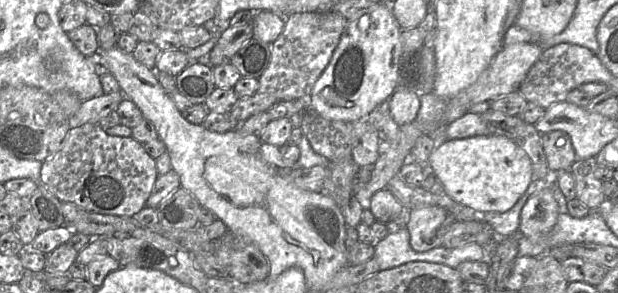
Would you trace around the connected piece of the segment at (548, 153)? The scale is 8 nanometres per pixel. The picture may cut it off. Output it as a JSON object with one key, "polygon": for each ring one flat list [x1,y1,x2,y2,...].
{"polygon":[[553,130,541,134,541,138,549,170,552,173,570,170,577,158,568,133]]}

